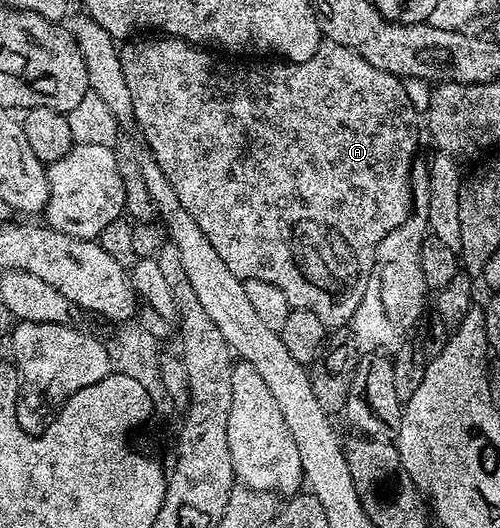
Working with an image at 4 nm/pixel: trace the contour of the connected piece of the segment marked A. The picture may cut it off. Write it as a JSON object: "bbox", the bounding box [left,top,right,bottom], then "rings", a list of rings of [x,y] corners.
{"bbox":[118,34,419,330],"rings":[[[162,34],[154,38],[158,40],[138,39],[142,38],[134,38],[129,42],[123,43],[118,53],[120,62],[124,66],[124,80],[128,82],[128,90],[132,90],[132,104],[134,106],[133,123],[135,125],[138,124],[142,130],[143,135],[141,134],[141,137],[144,139],[149,153],[157,161],[160,168],[164,170],[168,182],[172,182],[172,188],[176,190],[176,194],[180,198],[184,210],[188,210],[188,214],[192,214],[192,218],[196,218],[196,226],[200,226],[200,230],[204,230],[204,238],[208,238],[208,242],[212,242],[213,248],[216,249],[216,254],[220,254],[220,258],[224,258],[228,270],[232,270],[232,274],[239,276],[242,281],[259,279],[260,282],[268,282],[272,286],[279,287],[287,296],[291,308],[312,310],[312,314],[316,314],[316,318],[320,318],[320,322],[324,322],[327,329],[333,330],[349,325],[350,319],[356,314],[356,306],[360,306],[360,298],[364,298],[364,286],[368,286],[368,278],[374,269],[376,246],[380,246],[380,242],[384,242],[384,238],[389,232],[396,230],[396,226],[400,226],[409,218],[414,207],[414,193],[410,191],[410,171],[414,169],[416,163],[416,157],[414,155],[418,152],[419,113],[415,109],[412,97],[406,92],[403,77],[394,76],[391,72],[385,72],[376,66],[372,66],[372,62],[364,59],[355,48],[349,48],[344,44],[337,44],[335,40],[323,39],[322,43],[318,45],[316,54],[312,54],[312,58],[308,58],[304,62],[296,62],[295,60],[287,62],[282,58],[270,58],[265,61],[267,64],[241,64],[238,61],[241,59],[223,58],[221,55],[215,54],[205,47],[197,44],[189,44],[187,40],[181,40],[178,36]]]}

